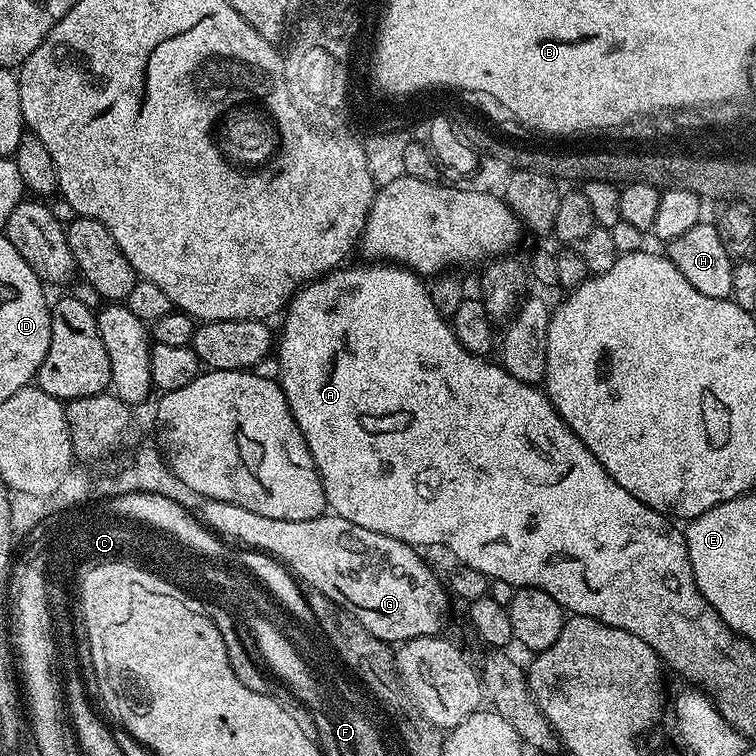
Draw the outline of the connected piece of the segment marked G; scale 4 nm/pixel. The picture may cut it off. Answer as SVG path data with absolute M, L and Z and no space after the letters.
M207 499L203 501L203 510L203 523L217 536L279 561L301 585L317 588L330 598L330 602L345 608L359 624L370 630L370 634L374 634L374 638L385 640L390 646L399 646L415 636L438 636L445 631L444 615L448 612L449 593L446 588L444 593L439 578L413 545L390 538L390 534L378 534L378 530L365 530L355 522L346 522L346 518L331 514L309 520L262 518L262 514L254 514L254 510L246 510L243 506Z

